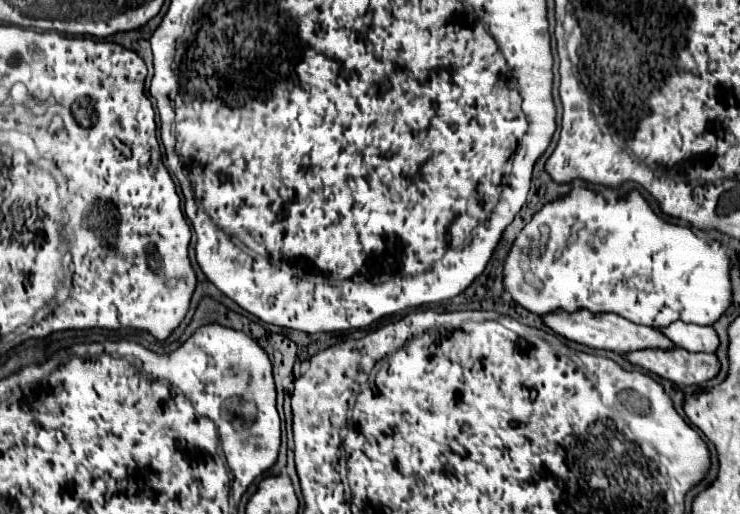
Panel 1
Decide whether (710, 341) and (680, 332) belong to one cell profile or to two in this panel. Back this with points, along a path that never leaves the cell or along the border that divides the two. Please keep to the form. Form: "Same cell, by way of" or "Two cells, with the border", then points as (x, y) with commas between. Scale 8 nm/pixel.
Same cell, by way of (707, 336)

